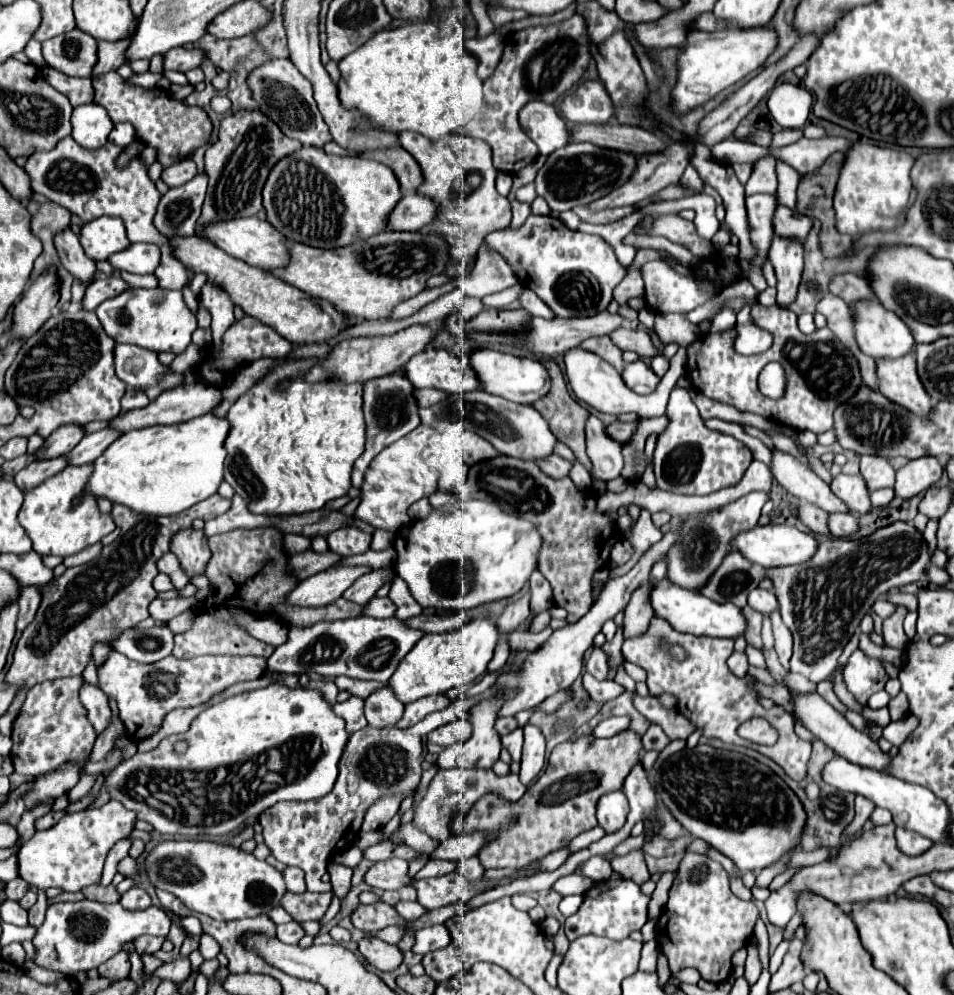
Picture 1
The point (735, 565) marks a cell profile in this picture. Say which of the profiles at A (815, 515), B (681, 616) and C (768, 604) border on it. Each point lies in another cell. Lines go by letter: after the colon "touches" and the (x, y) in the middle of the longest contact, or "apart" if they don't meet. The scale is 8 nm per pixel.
A: apart
B: touches (718, 602)
C: touches (748, 594)

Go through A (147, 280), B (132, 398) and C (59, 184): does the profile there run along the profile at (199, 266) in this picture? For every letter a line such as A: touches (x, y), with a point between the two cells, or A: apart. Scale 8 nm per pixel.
A: apart
B: apart
C: touches (176, 257)

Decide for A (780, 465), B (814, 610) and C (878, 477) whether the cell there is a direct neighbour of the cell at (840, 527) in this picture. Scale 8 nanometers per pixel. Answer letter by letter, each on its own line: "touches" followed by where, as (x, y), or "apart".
A: touches (838, 512)
B: touches (843, 537)
C: apart

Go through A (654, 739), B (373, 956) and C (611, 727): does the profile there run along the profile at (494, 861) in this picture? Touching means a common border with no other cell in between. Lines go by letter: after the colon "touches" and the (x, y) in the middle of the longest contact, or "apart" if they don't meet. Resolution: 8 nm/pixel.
A: touches (642, 743)
B: apart
C: touches (610, 736)

